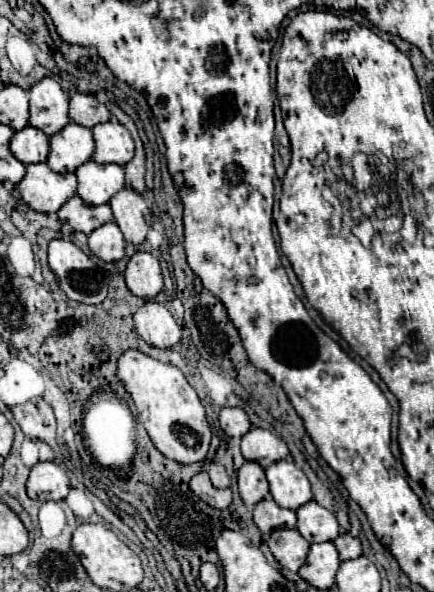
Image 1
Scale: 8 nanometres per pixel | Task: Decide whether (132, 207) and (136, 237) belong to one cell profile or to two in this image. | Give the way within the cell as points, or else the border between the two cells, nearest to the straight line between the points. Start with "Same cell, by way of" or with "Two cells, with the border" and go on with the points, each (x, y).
Same cell, by way of (131, 222)

